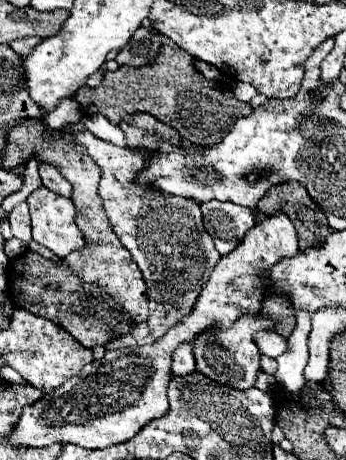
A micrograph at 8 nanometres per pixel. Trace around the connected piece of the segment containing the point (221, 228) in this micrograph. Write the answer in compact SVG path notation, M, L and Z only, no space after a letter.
M207 201L203 203L201 211L205 229L213 237L215 247L221 255L231 253L241 243L245 233L255 225L253 211L241 205Z

